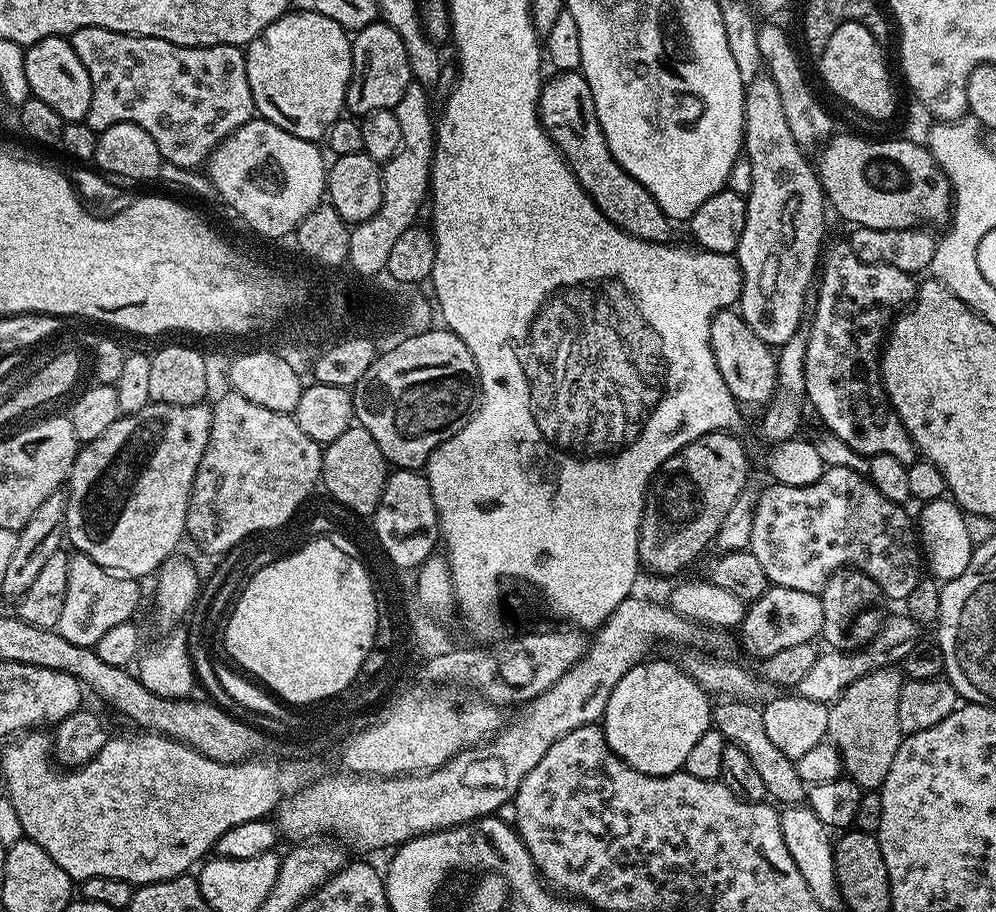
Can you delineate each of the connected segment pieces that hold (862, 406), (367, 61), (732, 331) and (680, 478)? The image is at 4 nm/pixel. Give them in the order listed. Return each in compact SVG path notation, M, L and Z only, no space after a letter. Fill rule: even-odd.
M851 243L830 248L823 253L818 268L818 283L814 288L816 309L813 312L811 309L812 324L807 325L804 367L807 403L811 411L813 408L820 415L821 422L861 458L890 454L898 462L913 464L918 458L916 444L884 393L879 359L892 308L900 310L915 301L917 277L898 270L898 266L862 262Z
M377 22L352 36L352 73L344 99L349 113L352 111L356 118L363 118L378 110L394 109L410 83L413 78L406 46L402 46L402 38L398 38L389 24Z
M721 310L714 314L710 322L710 346L714 354L714 362L718 362L718 374L722 374L722 382L726 382L726 390L741 405L767 405L768 399L776 389L776 352L746 322L739 311Z
M731 431L708 432L678 450L652 477L640 519L638 554L645 569L672 576L692 564L715 541L722 521L749 483L748 456Z

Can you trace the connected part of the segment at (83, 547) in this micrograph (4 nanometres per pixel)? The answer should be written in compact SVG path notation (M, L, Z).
M201 402L190 406L174 406L173 404L150 403L142 410L121 415L120 419L110 426L110 430L98 434L98 438L87 441L77 451L76 461L72 464L72 469L66 481L66 491L68 494L68 505L66 506L66 518L64 519L64 530L67 543L77 552L86 554L98 566L115 570L117 573L133 578L151 577L159 569L165 560L173 555L172 552L183 541L186 536L186 514L188 513L188 503L192 493L192 483L194 474L198 470L198 462L202 462L202 454L206 450L206 442L210 438L210 422L212 421L212 410L207 403Z

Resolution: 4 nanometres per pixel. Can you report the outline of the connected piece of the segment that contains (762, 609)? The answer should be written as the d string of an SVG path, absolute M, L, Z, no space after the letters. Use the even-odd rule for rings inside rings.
M769 586L758 599L747 605L744 620L738 629L738 640L752 656L763 658L770 654L778 654L778 650L790 650L798 646L798 642L815 641L823 630L822 602L817 594L806 594L806 590L790 590Z

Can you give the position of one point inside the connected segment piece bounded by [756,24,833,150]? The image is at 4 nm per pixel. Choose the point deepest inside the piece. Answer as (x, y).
(811, 125)

